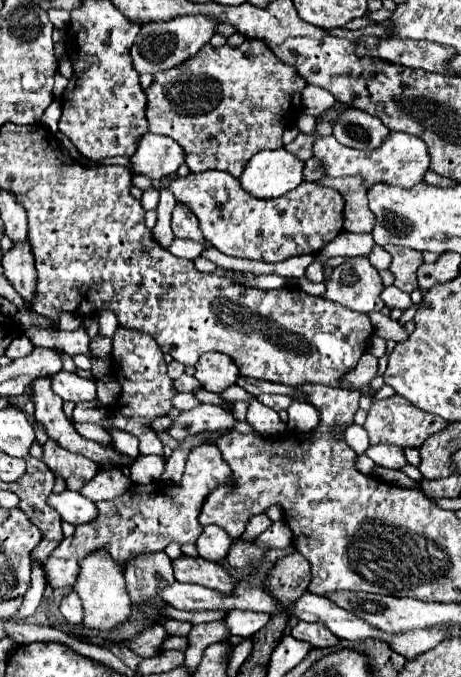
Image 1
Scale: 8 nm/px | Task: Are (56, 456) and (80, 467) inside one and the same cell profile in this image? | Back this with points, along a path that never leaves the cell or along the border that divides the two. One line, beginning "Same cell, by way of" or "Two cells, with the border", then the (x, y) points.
Same cell, by way of (70, 458)

